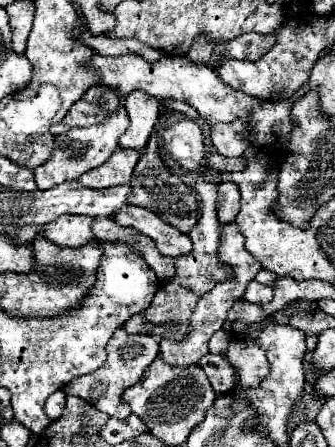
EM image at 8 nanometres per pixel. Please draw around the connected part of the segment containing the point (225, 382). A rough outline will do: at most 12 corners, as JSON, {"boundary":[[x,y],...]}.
{"boundary":[[202,356],[200,366],[216,392],[236,388],[226,356]]}

